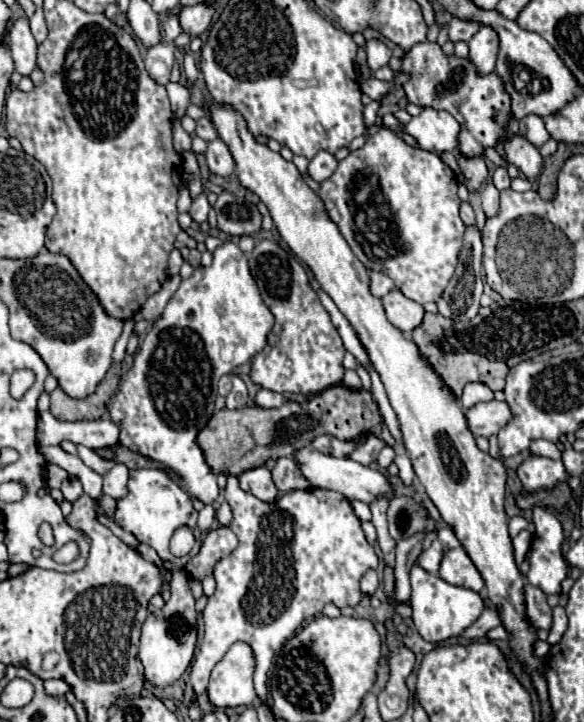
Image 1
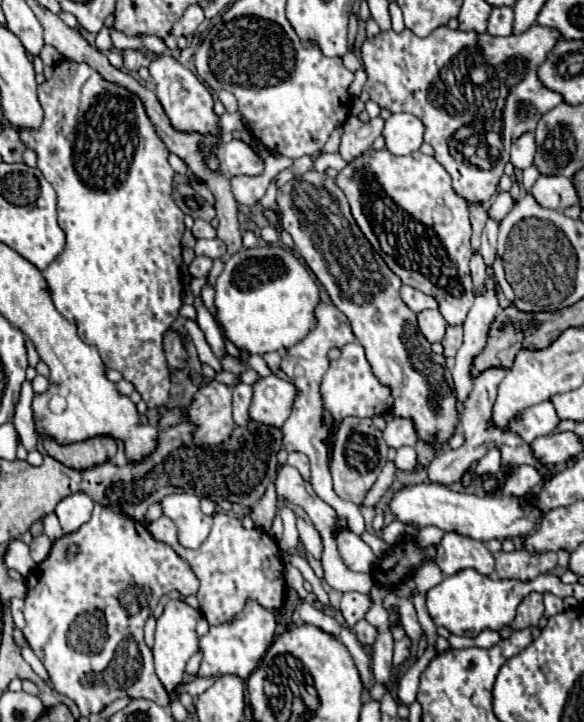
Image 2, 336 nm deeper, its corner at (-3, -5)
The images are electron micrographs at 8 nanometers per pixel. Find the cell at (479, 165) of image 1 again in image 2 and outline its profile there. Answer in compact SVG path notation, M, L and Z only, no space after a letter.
M470 202L470 222L472 222L472 248L478 250L480 248L480 234L484 228L484 222L488 218L486 208L480 202Z

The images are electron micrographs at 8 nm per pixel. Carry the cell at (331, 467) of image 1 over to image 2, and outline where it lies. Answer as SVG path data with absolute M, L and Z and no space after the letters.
M406 484L406 486L402 486L400 490L394 492L394 496L390 498L388 506L390 506L390 512L392 512L394 520L398 520L398 522L402 522L402 524L410 524L410 526L414 526L416 530L422 530L422 528L426 528L426 526L436 526L436 528L440 528L440 530L444 530L444 532L456 532L456 534L462 534L462 536L468 536L468 538L474 538L474 540L494 540L494 538L496 538L496 540L506 540L506 538L522 536L522 534L530 532L530 530L534 528L536 520L542 516L536 506L528 506L528 500L526 500L526 506L520 506L520 500L518 500L516 496L482 496L482 498L480 498L480 496L472 496L472 494L466 494L466 492L454 492L454 490L450 490L450 488L446 488L446 486L438 486L438 484Z

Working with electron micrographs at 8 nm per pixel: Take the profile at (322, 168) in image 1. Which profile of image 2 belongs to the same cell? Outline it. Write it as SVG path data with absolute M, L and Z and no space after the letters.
M350 116L346 124L342 126L342 138L340 138L340 150L338 154L350 162L356 156L360 156L364 150L370 148L370 142L376 140L382 134L384 120L378 116L372 122L364 124L356 116Z

